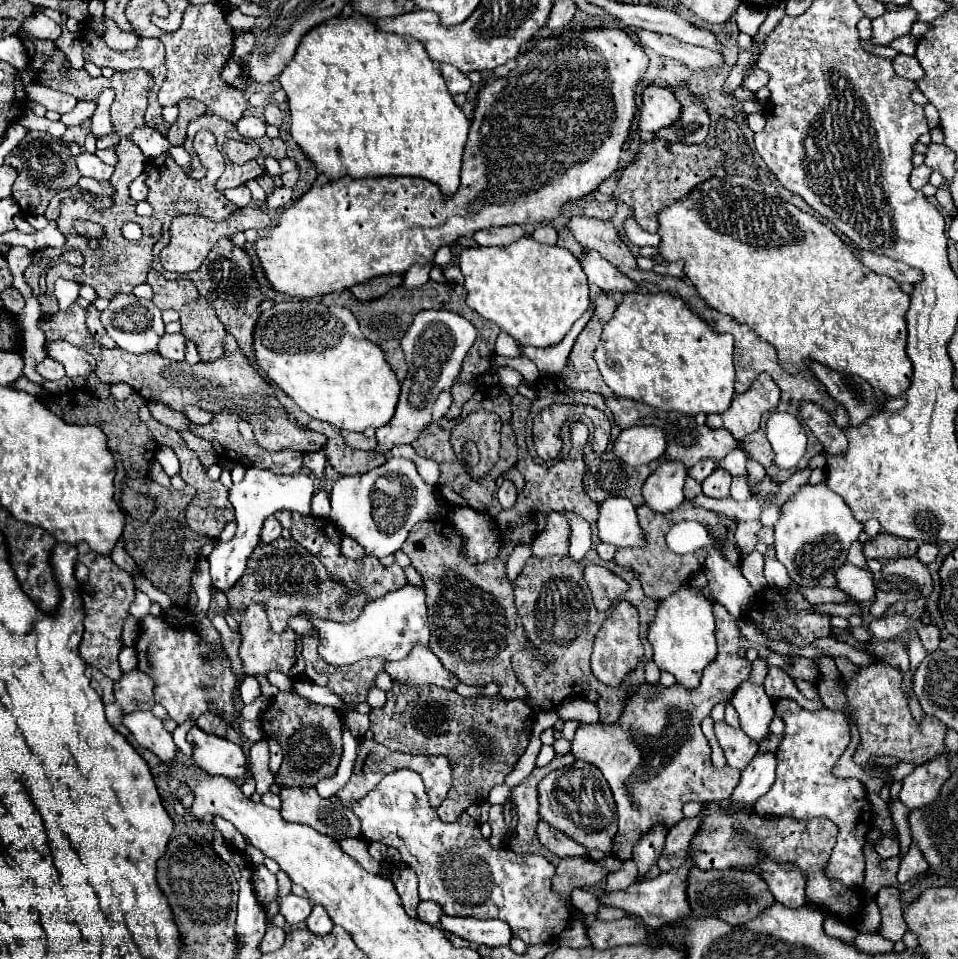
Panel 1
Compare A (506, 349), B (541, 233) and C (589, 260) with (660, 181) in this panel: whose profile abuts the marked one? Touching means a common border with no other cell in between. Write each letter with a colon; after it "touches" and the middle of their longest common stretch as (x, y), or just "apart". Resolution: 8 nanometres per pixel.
A: apart
B: apart
C: apart

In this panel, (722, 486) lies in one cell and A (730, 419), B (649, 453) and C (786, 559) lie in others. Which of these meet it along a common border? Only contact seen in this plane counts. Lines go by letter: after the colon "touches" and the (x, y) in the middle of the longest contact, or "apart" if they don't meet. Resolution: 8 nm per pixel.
A: apart
B: apart
C: apart

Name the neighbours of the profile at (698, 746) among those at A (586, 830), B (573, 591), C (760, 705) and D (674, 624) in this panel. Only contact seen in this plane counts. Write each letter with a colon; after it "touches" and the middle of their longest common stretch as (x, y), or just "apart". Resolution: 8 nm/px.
A: touches (612, 796)
B: touches (623, 709)
C: touches (736, 688)
D: touches (714, 656)

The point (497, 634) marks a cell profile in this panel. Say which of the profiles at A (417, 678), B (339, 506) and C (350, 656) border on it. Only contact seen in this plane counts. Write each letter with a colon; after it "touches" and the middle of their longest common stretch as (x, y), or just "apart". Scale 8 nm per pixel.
A: touches (442, 664)
B: touches (418, 524)
C: touches (427, 614)

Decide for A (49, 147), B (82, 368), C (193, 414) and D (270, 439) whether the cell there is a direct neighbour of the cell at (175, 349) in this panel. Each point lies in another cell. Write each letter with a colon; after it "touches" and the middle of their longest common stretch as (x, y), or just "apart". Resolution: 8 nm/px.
A: apart
B: apart
C: apart
D: touches (168, 358)

